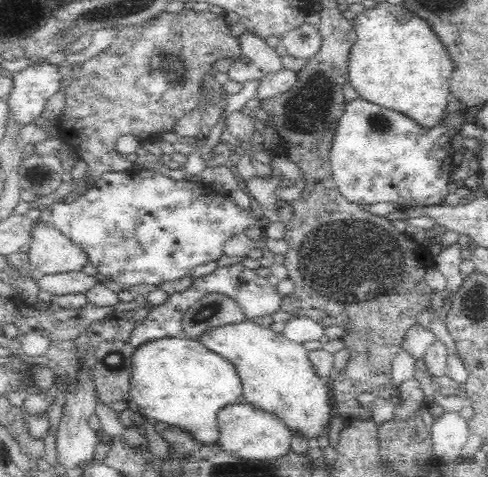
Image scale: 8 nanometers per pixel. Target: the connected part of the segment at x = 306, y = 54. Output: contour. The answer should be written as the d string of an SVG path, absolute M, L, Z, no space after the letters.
M305 22L299 27L283 32L280 37L287 54L294 58L307 60L313 57L322 46L322 37L317 27Z

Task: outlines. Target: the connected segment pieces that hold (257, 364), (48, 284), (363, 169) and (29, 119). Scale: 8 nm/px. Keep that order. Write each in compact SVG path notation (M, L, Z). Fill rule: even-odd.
M250 320L240 321L204 332L198 341L216 355L222 356L228 363L236 367L242 381L243 402L252 404L261 411L269 412L279 418L292 432L309 442L330 432L332 408L330 407L330 385L318 373L309 360L309 352L303 346L287 340L282 333L275 333L270 327L258 325Z
M68 272L53 276L37 276L40 291L63 296L66 294L86 293L101 282L98 276L88 276L84 272Z
M362 97L345 102L338 128L330 148L334 180L344 198L360 206L378 203L396 203L400 207L440 205L453 192L451 173L453 154L449 128L464 124L464 115L455 111L446 114L444 121L434 128L422 128L415 120L401 112L378 106Z
M44 62L44 64L36 64L28 66L22 70L13 73L14 88L6 97L6 101L11 111L11 120L15 124L17 130L36 124L34 120L41 118L46 104L50 97L60 90L60 72L58 65Z

